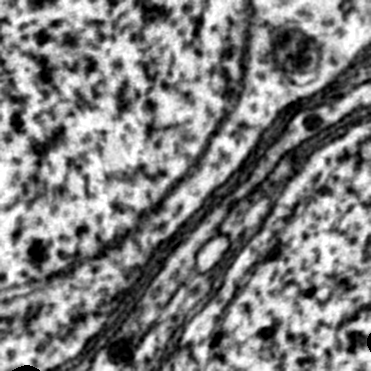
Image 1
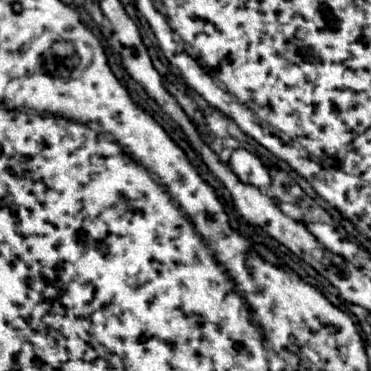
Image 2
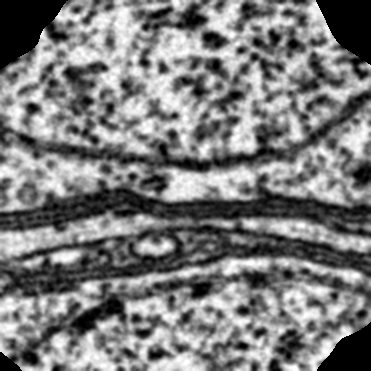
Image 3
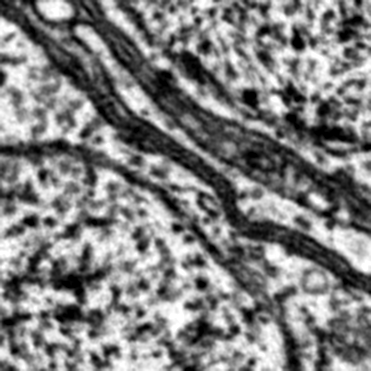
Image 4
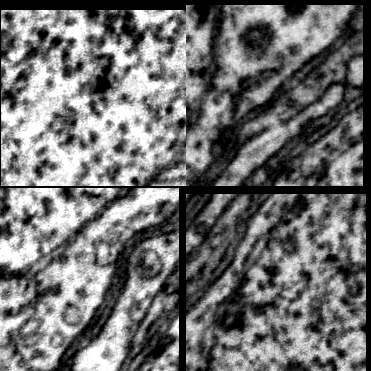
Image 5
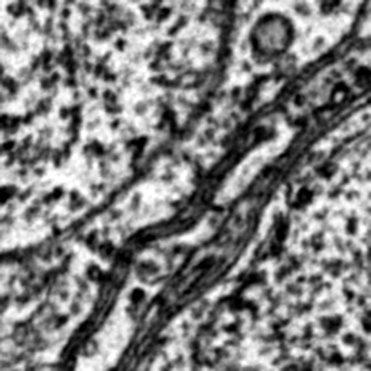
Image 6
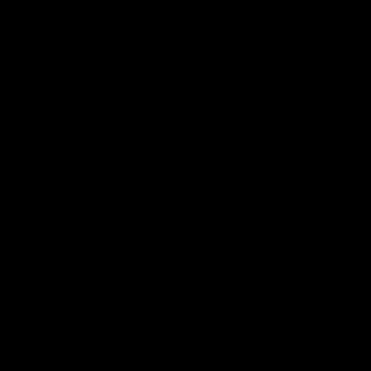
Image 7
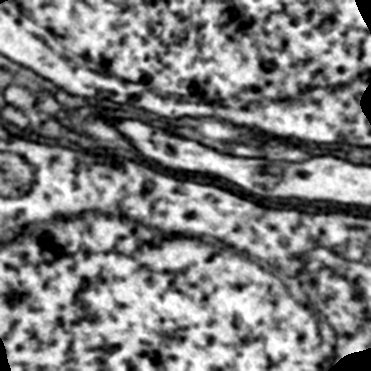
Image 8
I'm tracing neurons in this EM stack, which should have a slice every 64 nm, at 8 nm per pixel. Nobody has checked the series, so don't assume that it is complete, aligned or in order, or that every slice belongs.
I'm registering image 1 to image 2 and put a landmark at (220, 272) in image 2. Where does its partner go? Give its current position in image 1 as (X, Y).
(109, 234)

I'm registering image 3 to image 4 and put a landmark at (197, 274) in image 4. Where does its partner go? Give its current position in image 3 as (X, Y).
(120, 121)

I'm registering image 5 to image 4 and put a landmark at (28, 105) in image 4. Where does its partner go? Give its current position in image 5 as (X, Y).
(263, 44)

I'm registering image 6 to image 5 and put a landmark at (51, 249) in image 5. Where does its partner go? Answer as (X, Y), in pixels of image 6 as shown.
(57, 238)

